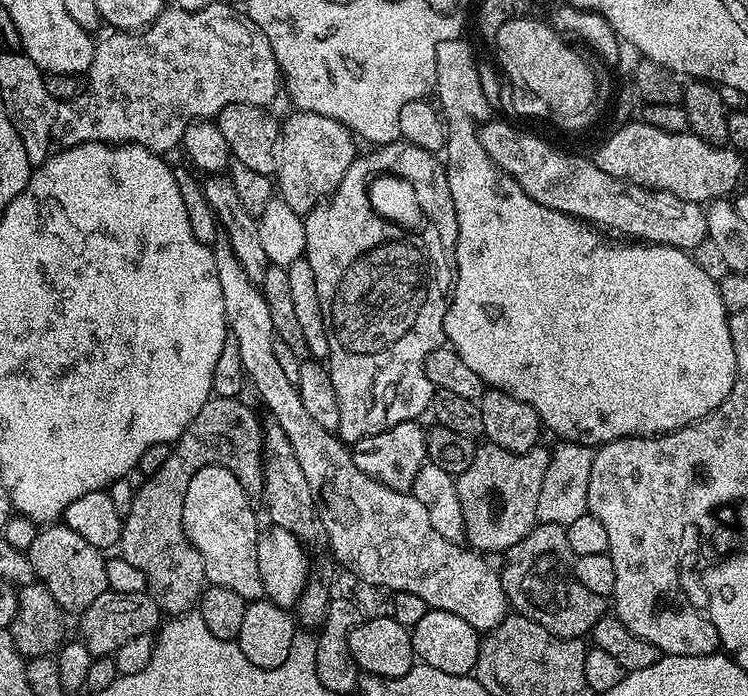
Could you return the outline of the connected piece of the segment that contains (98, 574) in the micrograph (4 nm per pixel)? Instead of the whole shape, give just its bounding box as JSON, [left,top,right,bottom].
[27,522,109,614]

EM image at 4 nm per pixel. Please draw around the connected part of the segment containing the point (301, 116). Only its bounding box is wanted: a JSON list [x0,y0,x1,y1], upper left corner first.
[274,110,358,214]

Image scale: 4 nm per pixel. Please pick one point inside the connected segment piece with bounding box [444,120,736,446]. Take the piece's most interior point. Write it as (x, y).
(605, 340)

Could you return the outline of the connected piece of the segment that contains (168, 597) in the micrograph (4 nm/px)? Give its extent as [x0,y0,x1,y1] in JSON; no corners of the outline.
[118,396,264,614]

